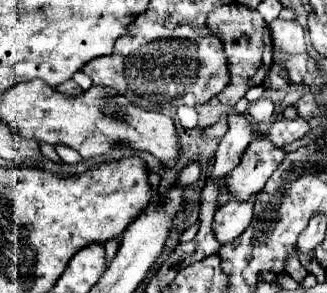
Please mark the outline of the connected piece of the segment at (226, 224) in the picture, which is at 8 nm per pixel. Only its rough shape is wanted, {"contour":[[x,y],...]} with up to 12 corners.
{"contour":[[229,200],[213,216],[219,244],[253,218],[253,202]]}

